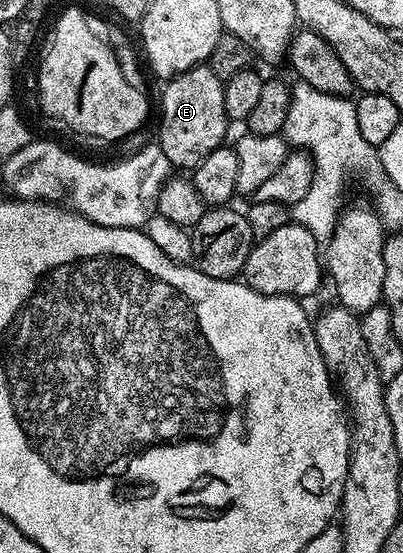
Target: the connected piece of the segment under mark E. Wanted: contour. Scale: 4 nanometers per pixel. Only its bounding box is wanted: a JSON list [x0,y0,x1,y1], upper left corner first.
[155,65,227,171]

